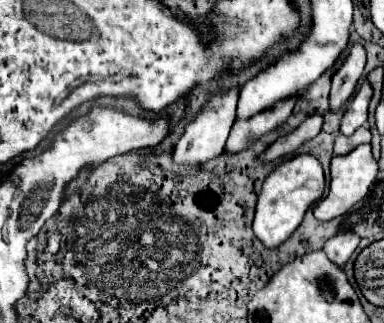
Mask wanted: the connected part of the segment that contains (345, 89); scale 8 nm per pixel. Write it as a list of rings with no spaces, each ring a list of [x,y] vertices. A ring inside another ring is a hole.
[[[351,44],[349,54],[343,62],[343,66],[333,76],[333,88],[331,88],[331,108],[341,108],[353,94],[355,84],[363,72],[365,66],[365,50],[361,44]]]

